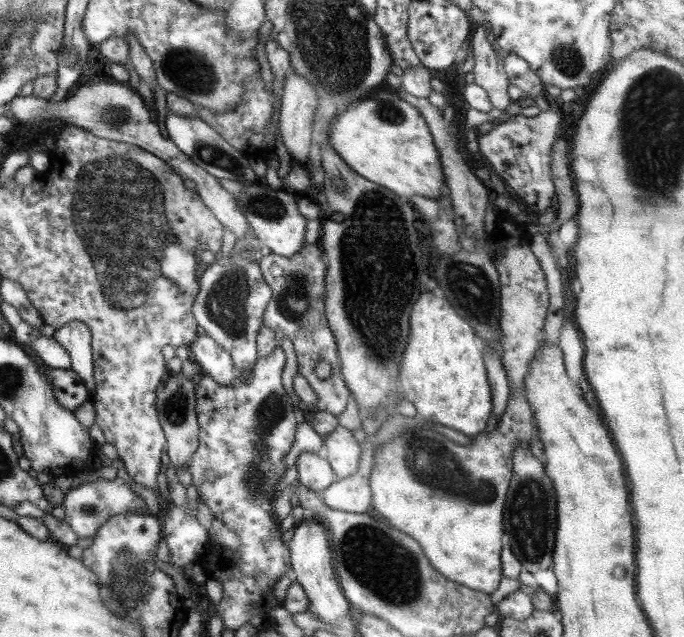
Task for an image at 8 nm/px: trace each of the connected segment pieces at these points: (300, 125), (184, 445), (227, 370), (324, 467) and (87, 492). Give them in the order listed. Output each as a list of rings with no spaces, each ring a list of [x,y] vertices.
[[[292,74],[284,80],[284,95],[279,118],[280,136],[294,165],[308,165],[308,154],[312,144],[312,126],[320,100],[310,80],[302,74]]]
[[[171,374],[164,379],[157,392],[156,404],[159,420],[165,433],[167,463],[178,470],[187,466],[199,446],[199,426],[196,412],[197,381],[182,374]]]
[[[198,335],[188,347],[192,360],[198,362],[204,374],[224,387],[232,385],[240,375],[230,353],[208,335]]]
[[[304,452],[295,463],[298,468],[298,479],[302,486],[321,493],[334,482],[334,472],[327,460],[320,458],[318,453]]]
[[[97,478],[67,491],[60,510],[65,513],[65,522],[78,535],[78,538],[96,536],[98,529],[117,514],[132,513],[143,515],[147,509],[144,500],[137,496],[133,489],[121,478],[113,480]]]

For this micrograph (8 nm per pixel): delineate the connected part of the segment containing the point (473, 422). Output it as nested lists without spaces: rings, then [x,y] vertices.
[[[424,292],[414,304],[410,332],[408,348],[400,363],[402,372],[398,375],[404,396],[424,420],[474,438],[486,429],[493,412],[492,389],[482,360],[482,338],[474,336],[472,326],[456,314],[446,297],[437,297],[432,292]]]

